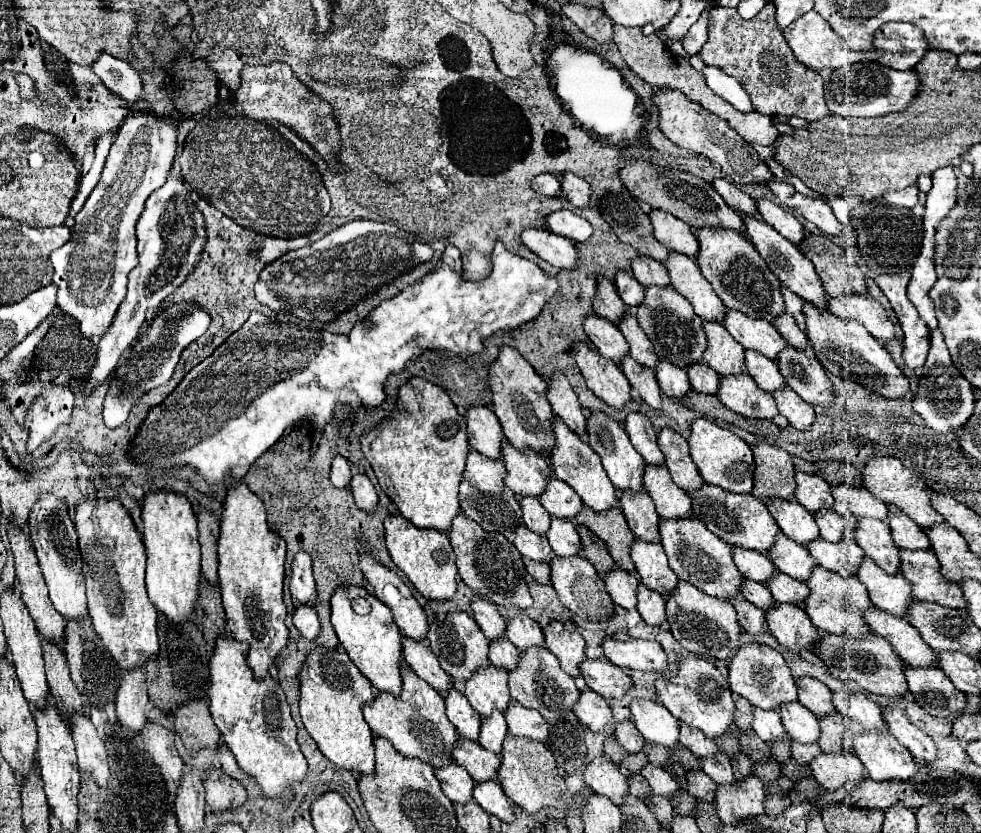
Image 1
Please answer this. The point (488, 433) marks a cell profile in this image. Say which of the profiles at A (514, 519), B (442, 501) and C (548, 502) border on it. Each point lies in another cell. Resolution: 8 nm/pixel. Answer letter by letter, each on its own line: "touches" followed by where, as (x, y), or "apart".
A: touches (485, 456)
B: touches (466, 433)
C: apart

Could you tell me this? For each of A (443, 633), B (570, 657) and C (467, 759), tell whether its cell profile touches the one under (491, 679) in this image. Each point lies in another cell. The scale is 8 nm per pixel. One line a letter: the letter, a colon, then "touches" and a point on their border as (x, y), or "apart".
A: touches (477, 670)
B: apart
C: apart

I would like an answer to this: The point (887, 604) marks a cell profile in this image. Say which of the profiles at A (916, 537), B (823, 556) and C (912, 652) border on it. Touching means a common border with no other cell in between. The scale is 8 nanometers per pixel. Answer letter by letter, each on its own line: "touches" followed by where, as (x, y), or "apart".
A: apart
B: touches (860, 566)
C: touches (890, 613)

